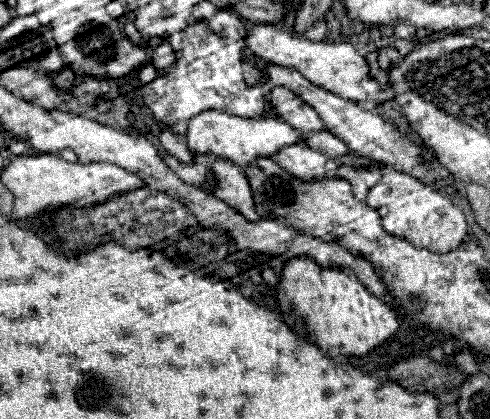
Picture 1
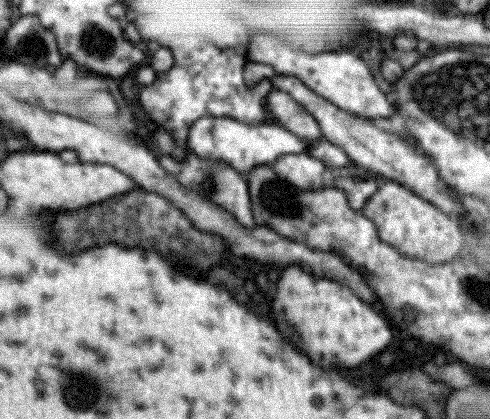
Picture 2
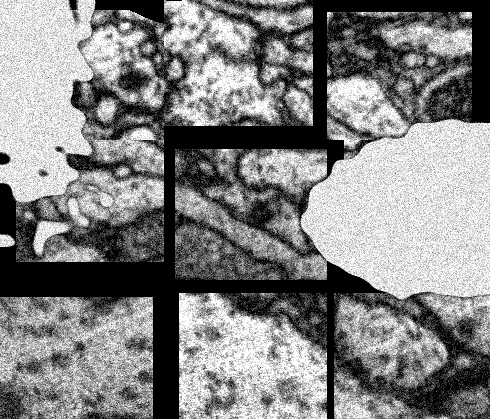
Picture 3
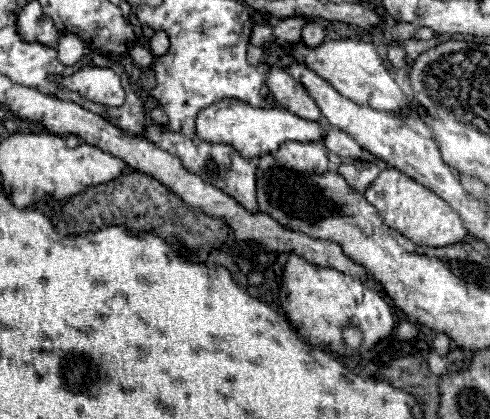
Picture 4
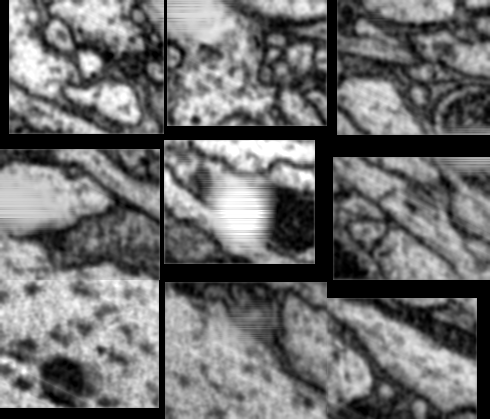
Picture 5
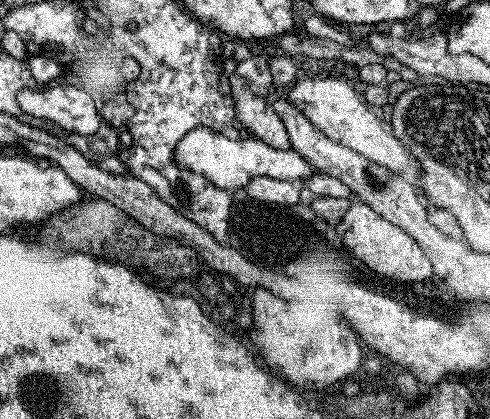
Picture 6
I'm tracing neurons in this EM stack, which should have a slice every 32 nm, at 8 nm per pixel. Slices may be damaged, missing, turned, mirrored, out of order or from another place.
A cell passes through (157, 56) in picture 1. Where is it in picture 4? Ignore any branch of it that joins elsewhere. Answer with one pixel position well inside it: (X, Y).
(160, 43)

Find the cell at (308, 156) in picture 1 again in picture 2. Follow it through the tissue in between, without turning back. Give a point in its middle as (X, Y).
(305, 172)

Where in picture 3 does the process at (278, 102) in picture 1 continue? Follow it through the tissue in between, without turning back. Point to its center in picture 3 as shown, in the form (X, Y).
(301, 105)

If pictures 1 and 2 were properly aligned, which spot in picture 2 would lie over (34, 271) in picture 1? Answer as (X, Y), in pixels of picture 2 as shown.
(28, 270)

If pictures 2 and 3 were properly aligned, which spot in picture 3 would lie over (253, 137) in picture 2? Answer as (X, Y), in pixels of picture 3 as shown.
(299, 163)

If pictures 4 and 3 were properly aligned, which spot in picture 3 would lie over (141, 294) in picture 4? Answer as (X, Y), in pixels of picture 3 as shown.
(204, 347)

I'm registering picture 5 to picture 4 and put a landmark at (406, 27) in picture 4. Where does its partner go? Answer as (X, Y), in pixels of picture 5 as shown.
(427, 65)

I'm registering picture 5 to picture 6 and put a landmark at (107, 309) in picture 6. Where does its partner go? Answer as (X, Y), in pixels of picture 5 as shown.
(130, 295)

